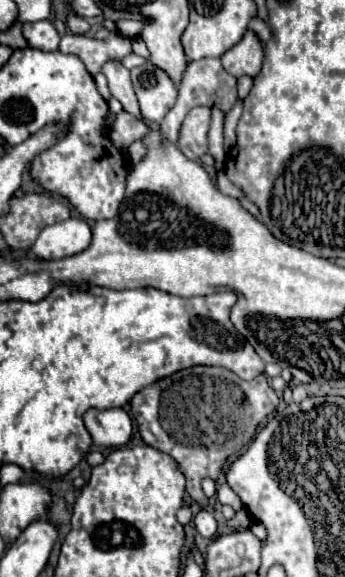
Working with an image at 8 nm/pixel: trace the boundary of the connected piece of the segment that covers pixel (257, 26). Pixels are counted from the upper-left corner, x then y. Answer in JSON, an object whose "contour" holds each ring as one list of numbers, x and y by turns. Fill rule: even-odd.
{"contour":[[252,17,248,27,250,27,258,37,260,37,260,41,262,41,262,43,266,43,266,41,270,39,270,27,268,27,268,23,266,23,266,21,262,21,260,17]]}

